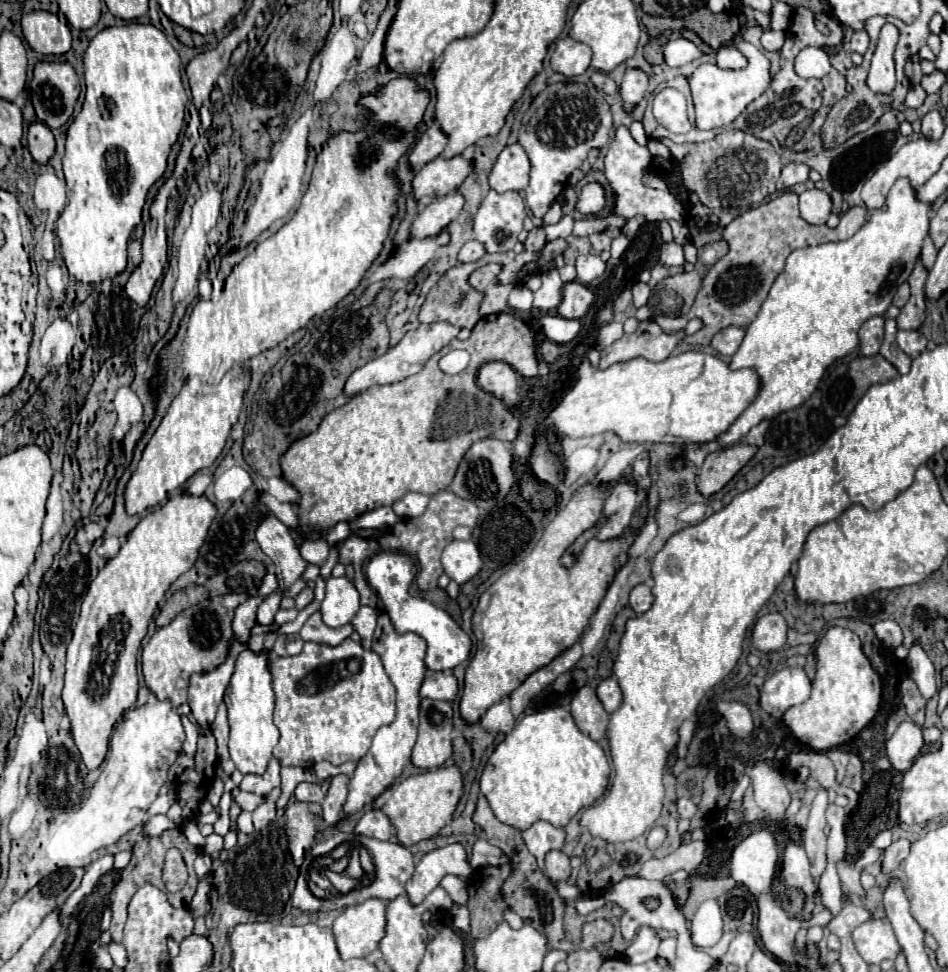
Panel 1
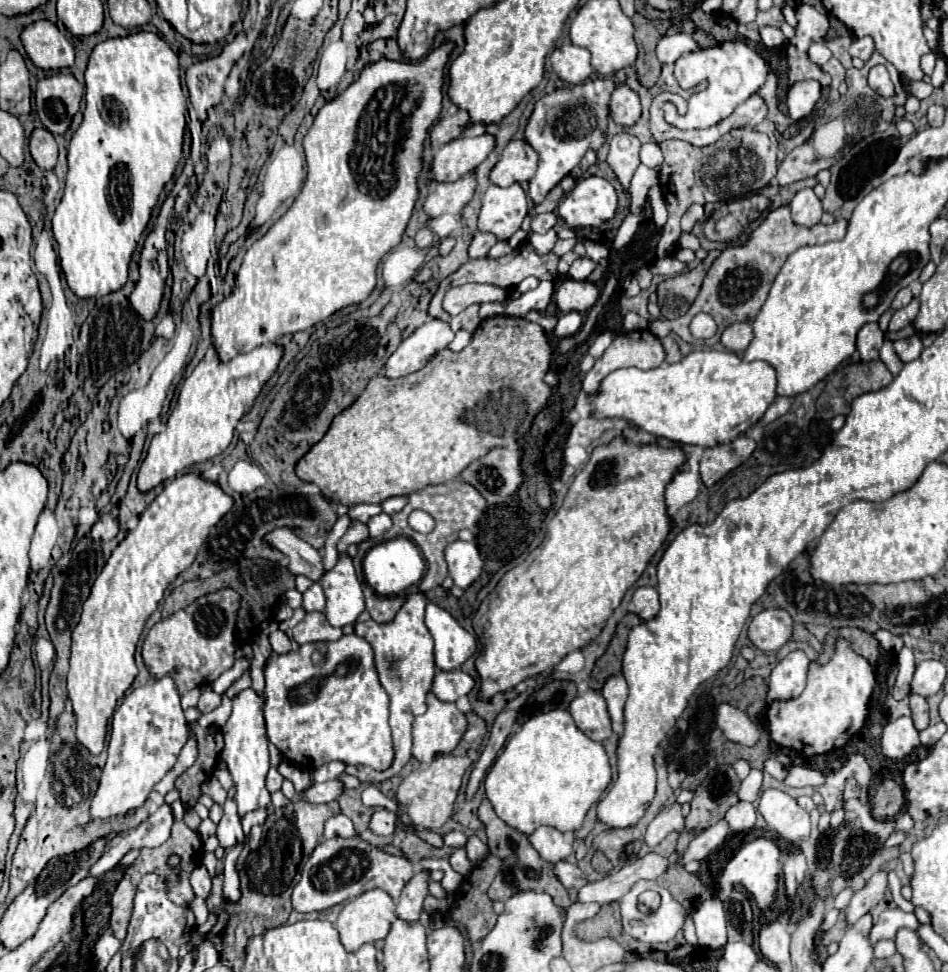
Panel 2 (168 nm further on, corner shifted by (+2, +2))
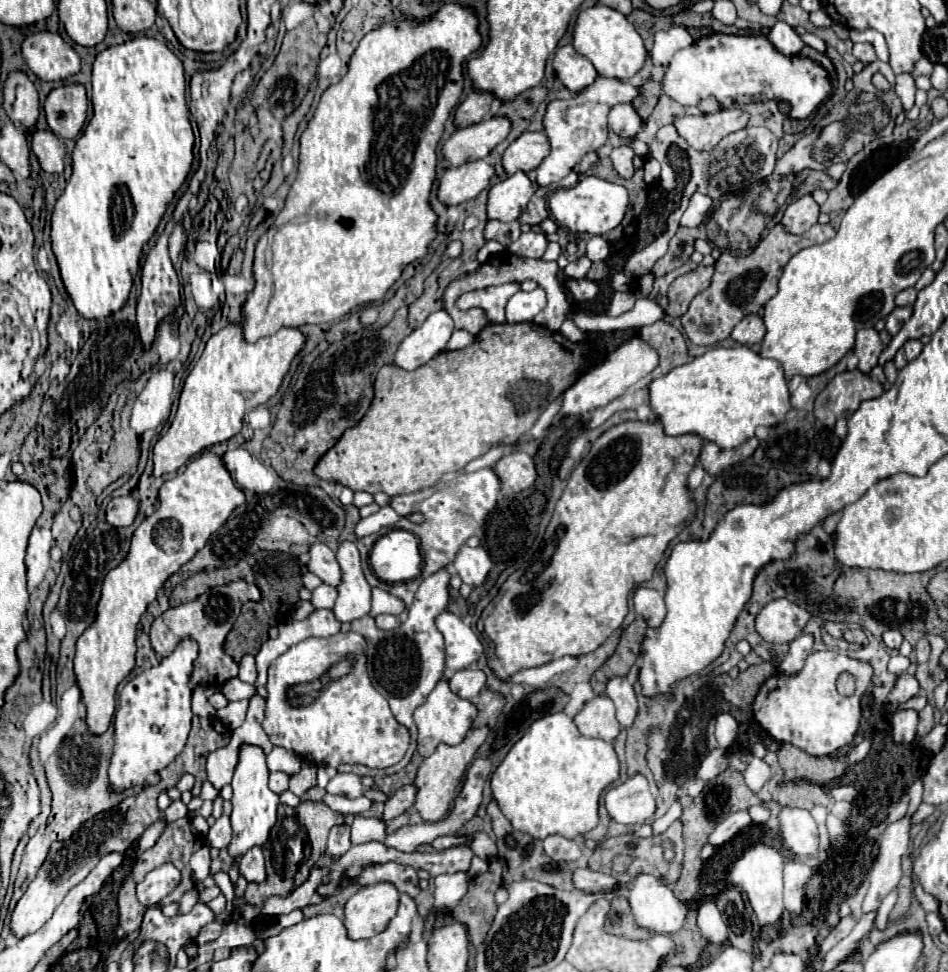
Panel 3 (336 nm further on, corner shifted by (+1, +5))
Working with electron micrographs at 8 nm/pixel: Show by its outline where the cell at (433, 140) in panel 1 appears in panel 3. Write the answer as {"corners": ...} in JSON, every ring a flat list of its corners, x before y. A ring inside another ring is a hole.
{"corners":[[479,91,469,93,467,99,455,111,455,123,457,123,457,127,479,123,489,113,493,99,495,99,493,93,479,93]]}

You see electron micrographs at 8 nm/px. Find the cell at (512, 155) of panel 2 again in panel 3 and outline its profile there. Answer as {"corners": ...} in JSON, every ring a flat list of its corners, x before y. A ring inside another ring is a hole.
{"corners":[[525,131,517,141,513,141,503,153,503,167,507,175,515,171,531,171,541,165,541,161,549,155,551,145,545,131]]}

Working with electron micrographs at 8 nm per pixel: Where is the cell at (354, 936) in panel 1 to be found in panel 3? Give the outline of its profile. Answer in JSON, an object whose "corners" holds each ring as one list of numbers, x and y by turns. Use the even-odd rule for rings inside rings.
{"corners":[[391,883,361,887,345,905,345,927,351,939,367,939,381,933,395,917,399,891]]}

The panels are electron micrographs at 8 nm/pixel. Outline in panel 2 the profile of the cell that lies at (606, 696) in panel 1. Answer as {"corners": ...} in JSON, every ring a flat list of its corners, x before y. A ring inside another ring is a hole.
{"corners":[[622,674,610,676,602,688,602,696,606,698,608,704,608,714,612,718,614,724,622,724,622,710,624,710,624,702,628,698,628,684,624,680]]}

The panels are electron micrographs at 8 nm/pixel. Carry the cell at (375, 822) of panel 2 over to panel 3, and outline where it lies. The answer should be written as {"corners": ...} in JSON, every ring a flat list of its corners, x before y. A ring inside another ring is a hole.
{"corners":[[403,785,399,791,395,791,395,793,385,801,383,821,391,821,391,819,399,817,403,811,411,809,413,803,415,803,415,795,417,795,417,787,415,787,415,785]]}

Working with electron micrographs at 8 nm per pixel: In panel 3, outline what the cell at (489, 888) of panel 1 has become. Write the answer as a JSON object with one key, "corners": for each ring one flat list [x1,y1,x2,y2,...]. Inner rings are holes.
{"corners":[[493,859,487,873,471,879,467,895,453,909,453,919,467,925,469,939,475,947,483,943,487,931,491,929,493,917,497,913,493,895,501,883,501,865,497,859]]}

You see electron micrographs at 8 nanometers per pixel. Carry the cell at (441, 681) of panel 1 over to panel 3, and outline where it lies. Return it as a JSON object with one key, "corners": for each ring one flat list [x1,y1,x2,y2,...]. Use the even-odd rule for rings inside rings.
{"corners":[[467,667,463,671,457,671,449,677,451,681,451,691,457,693,463,699,471,699,477,697,481,693,481,689,485,687,485,673,477,667]]}

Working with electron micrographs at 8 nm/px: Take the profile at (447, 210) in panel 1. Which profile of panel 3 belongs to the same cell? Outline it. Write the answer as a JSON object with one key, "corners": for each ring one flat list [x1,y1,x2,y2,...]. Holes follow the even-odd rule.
{"corners":[[487,159,451,167,443,173,439,181,437,197,445,205,459,205,467,199,475,199,483,189,489,187,493,175,495,167]]}

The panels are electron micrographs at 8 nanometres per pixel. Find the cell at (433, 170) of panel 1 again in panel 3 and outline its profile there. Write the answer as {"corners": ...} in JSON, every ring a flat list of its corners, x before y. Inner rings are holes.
{"corners":[[491,117,487,121,459,127,443,145,443,157,453,165,463,165,469,161,483,159,497,147,511,131,511,121,507,117]]}

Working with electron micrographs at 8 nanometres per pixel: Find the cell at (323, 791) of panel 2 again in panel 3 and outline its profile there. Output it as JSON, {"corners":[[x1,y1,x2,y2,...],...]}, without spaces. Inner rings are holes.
{"corners":[[337,773,327,785,327,793,343,795,343,797,349,797,349,799,361,797,363,795,361,777,355,775,355,773]]}

